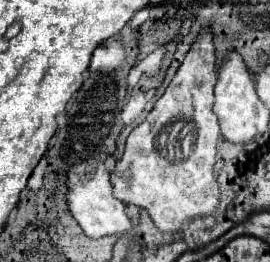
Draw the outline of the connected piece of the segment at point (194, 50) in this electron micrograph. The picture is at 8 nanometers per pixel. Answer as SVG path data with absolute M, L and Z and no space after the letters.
M202 30L200 38L190 48L186 60L178 68L166 92L154 104L148 118L130 132L124 154L112 172L114 196L120 198L124 204L134 204L138 208L148 210L154 226L166 234L180 234L180 230L194 218L216 214L216 206L220 204L220 184L214 176L214 162L216 162L214 144L216 138L220 136L218 118L212 112L214 86L216 86L214 62L216 58L214 58L212 34L210 30Z

